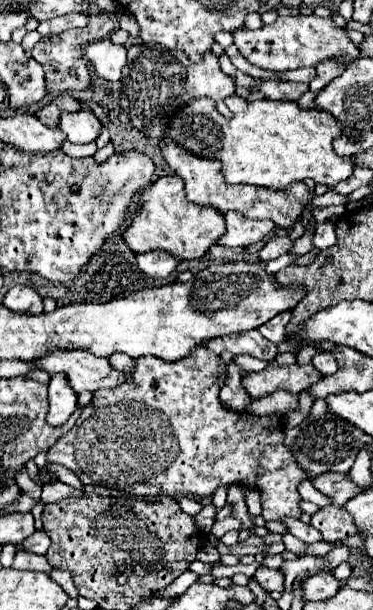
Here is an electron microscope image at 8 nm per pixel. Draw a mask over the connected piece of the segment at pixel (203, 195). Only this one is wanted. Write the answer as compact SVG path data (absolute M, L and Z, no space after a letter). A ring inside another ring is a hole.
M161 139L159 143L159 149L167 161L167 165L175 171L175 175L179 175L183 181L185 181L185 193L187 193L187 199L191 203L197 203L197 205L209 205L209 207L215 207L219 211L239 211L243 213L245 217L249 219L271 219L277 227L285 229L289 225L293 225L303 207L313 199L315 193L311 193L307 189L305 183L297 183L297 189L283 189L283 191L271 191L267 187L251 187L247 183L241 183L241 185L229 185L225 183L223 179L223 173L219 171L219 161L217 159L205 159L205 157L199 157L199 155L191 155L189 151L183 151L183 147L179 147L179 143L171 143L171 139Z

